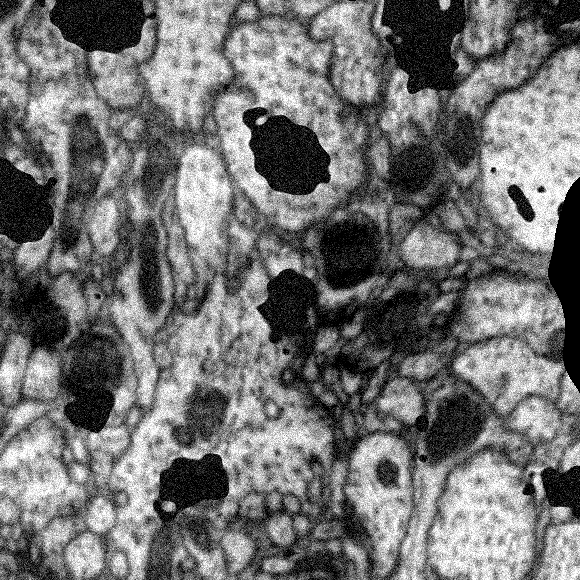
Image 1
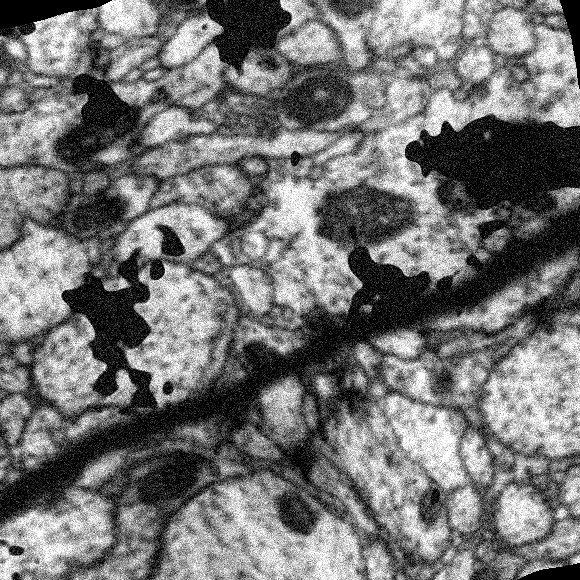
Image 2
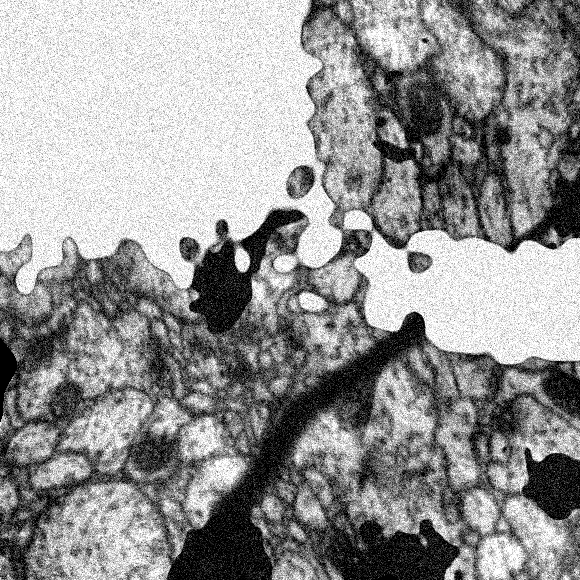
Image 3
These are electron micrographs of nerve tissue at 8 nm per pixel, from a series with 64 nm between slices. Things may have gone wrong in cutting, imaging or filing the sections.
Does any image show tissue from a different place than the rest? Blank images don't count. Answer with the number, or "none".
none

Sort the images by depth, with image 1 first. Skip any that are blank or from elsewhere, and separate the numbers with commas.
1, 2, 3

